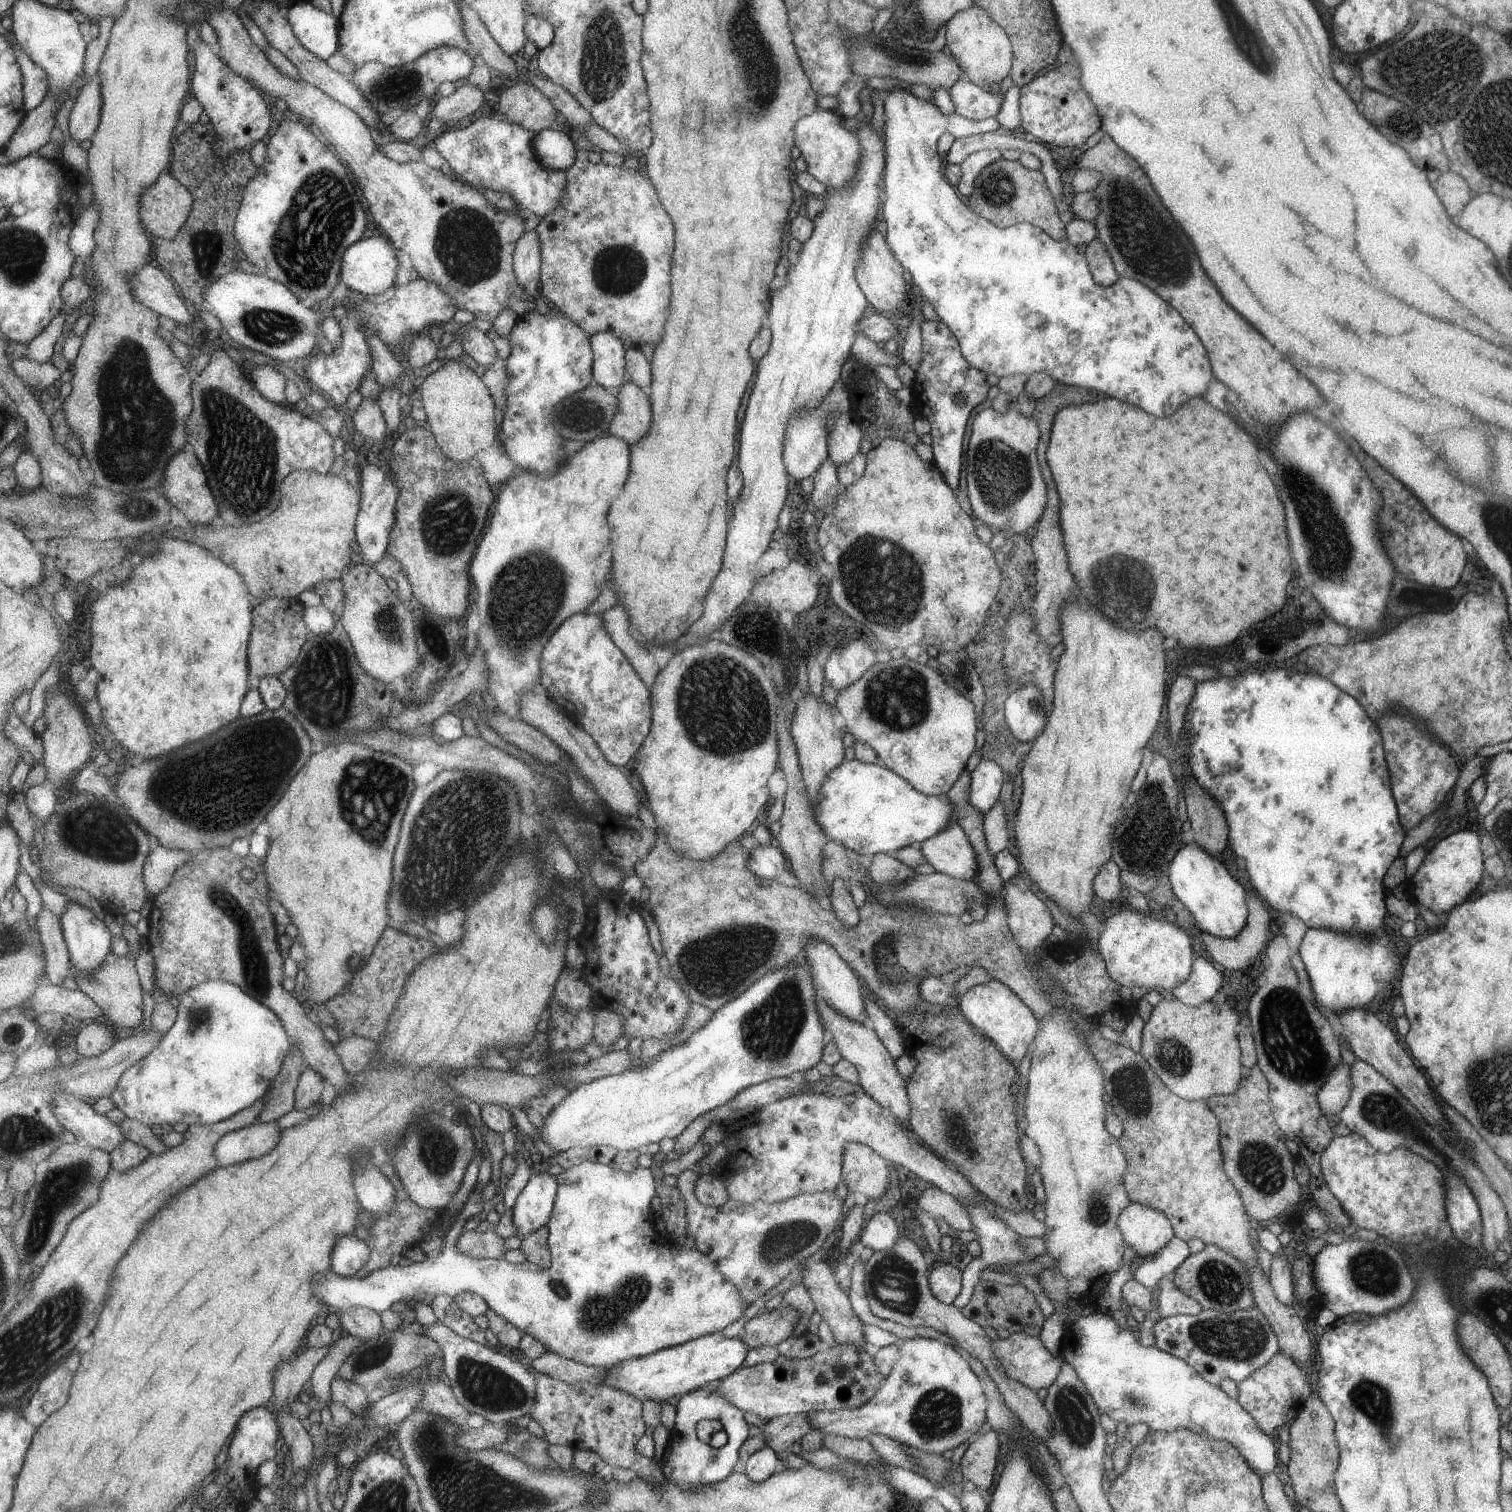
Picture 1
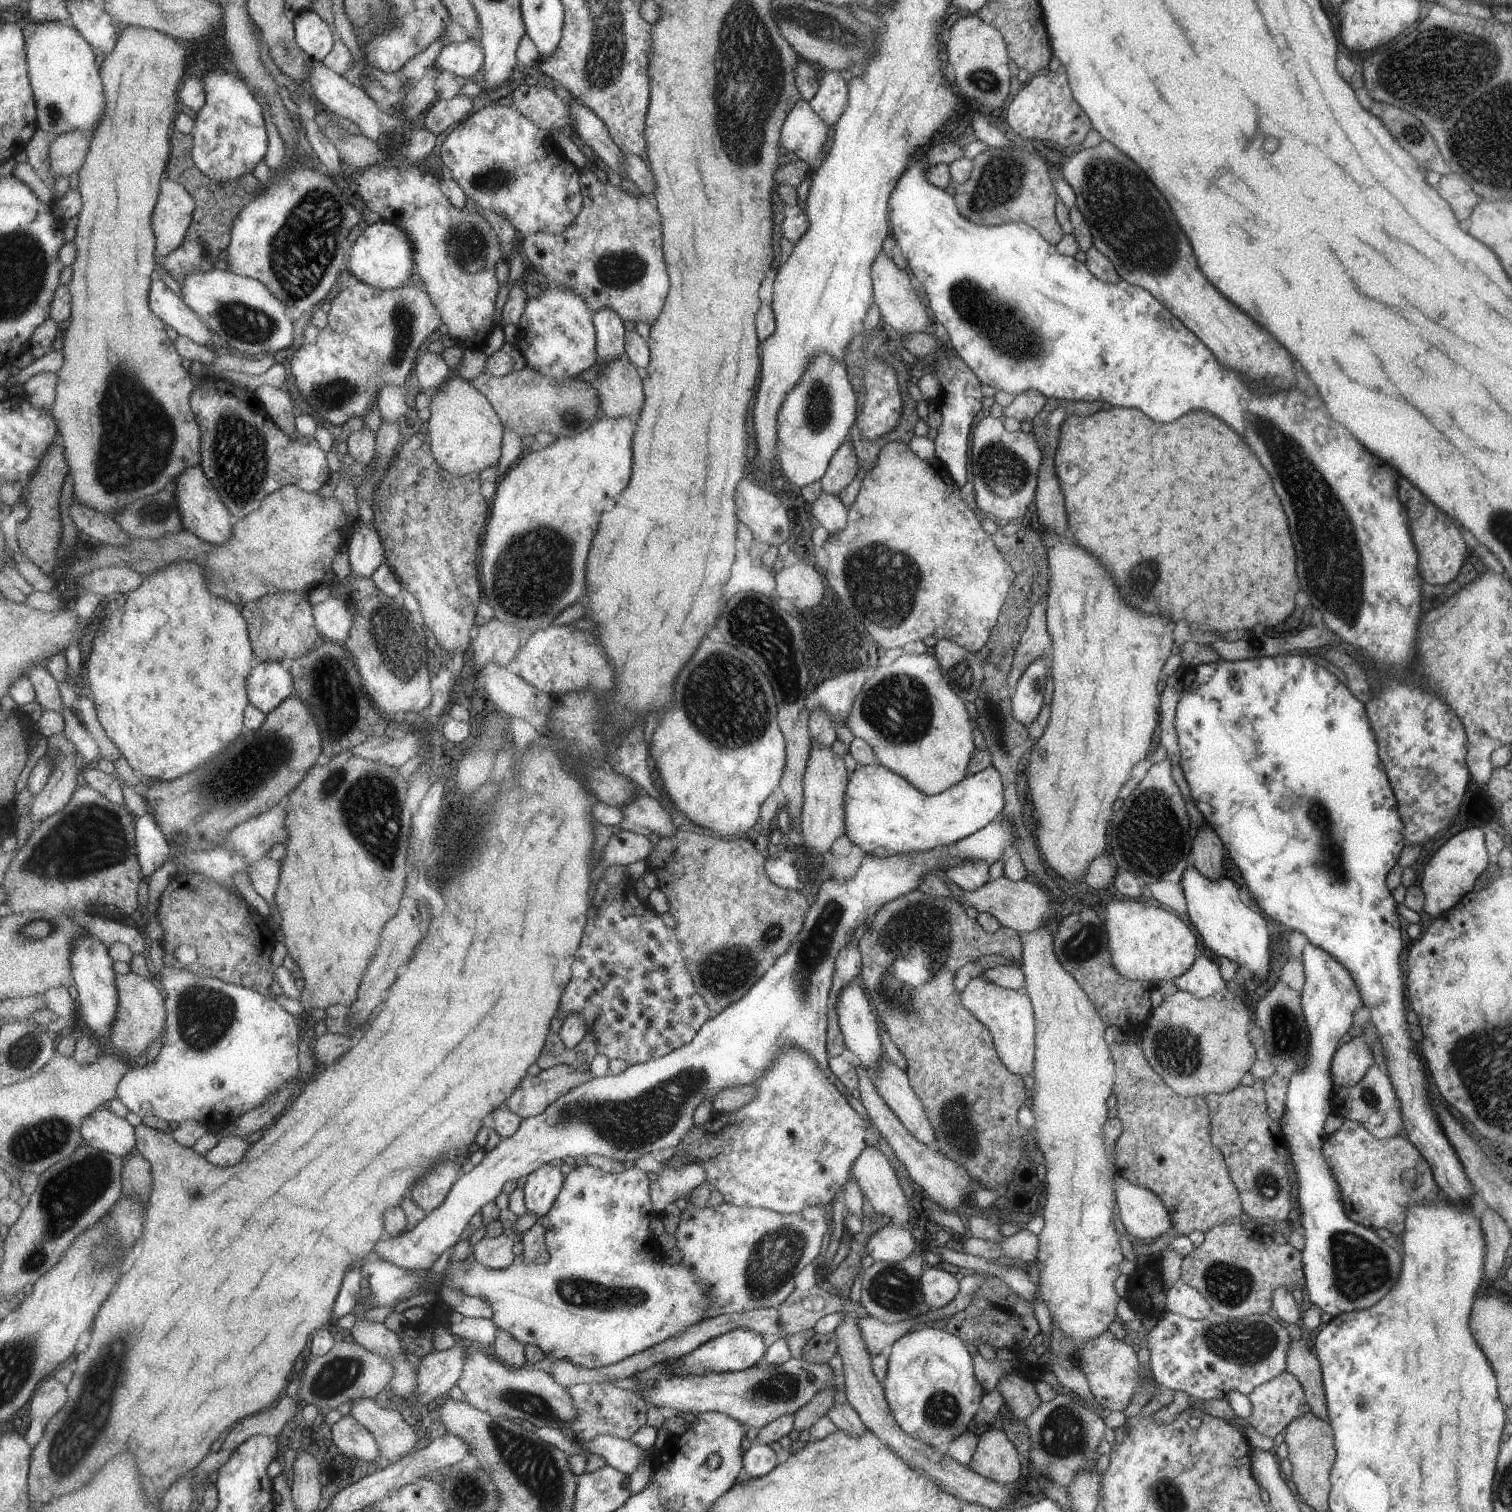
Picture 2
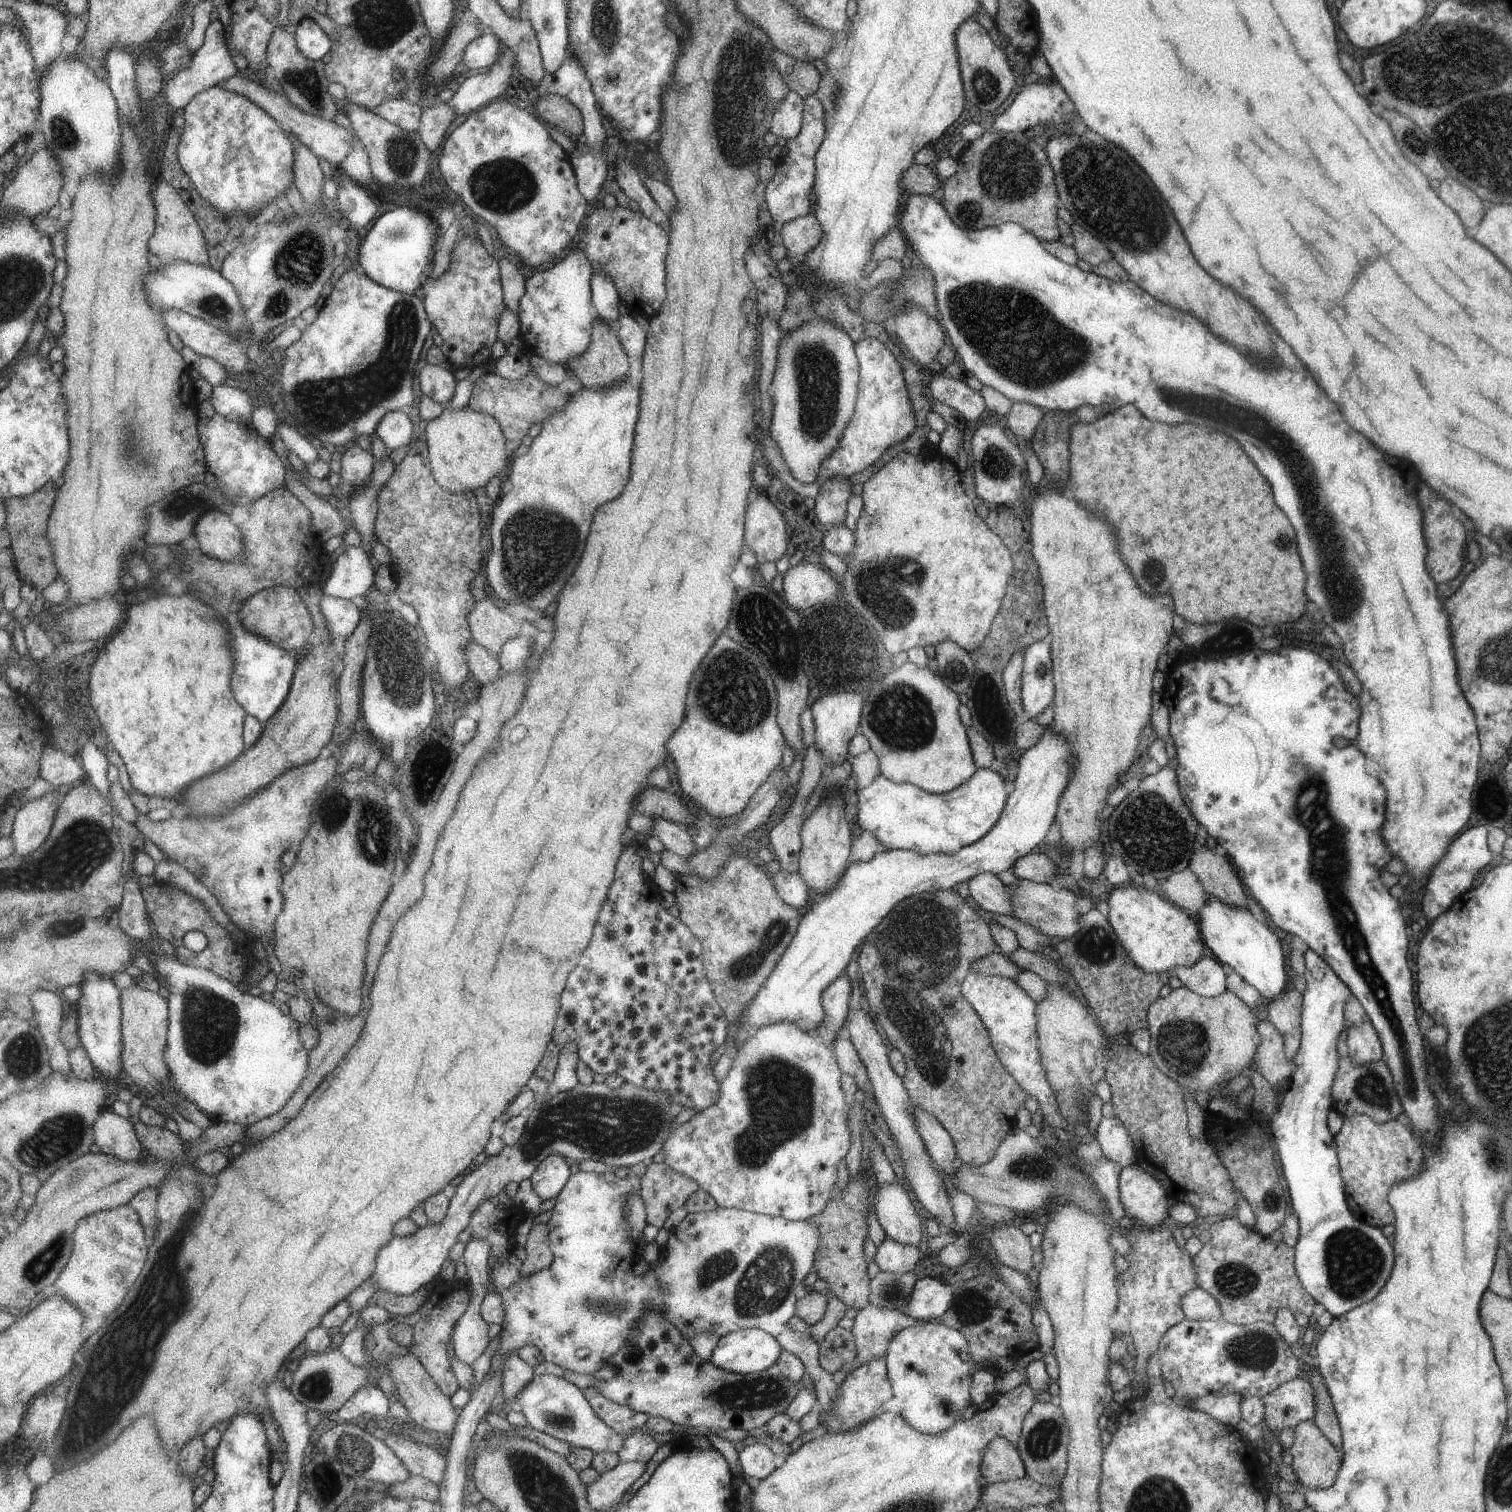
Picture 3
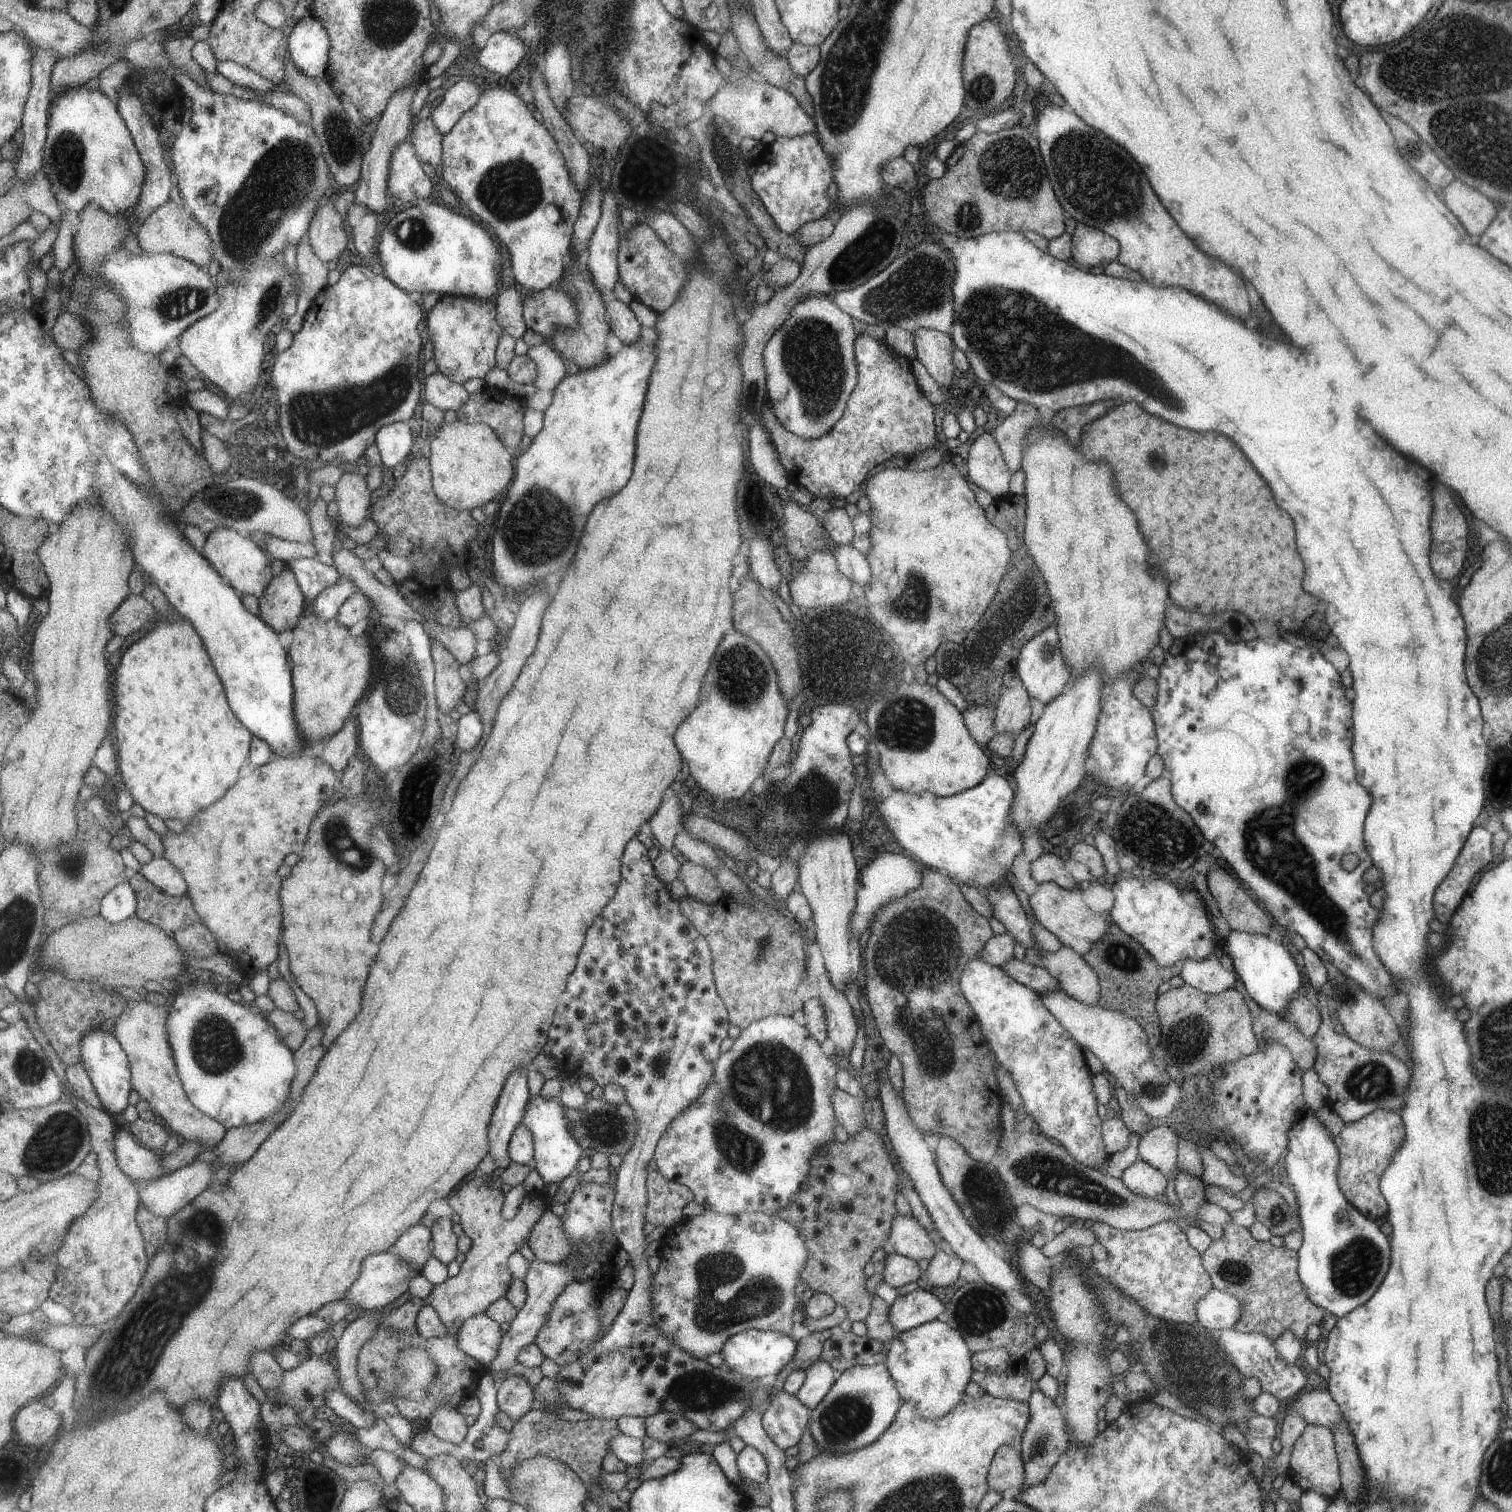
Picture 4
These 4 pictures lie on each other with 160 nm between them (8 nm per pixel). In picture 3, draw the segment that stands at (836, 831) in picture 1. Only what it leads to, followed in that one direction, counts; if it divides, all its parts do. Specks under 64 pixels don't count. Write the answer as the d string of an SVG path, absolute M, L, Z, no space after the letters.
M977 769L963 784L941 794L929 794L912 784L894 783L880 772L867 786L855 791L858 800L856 824L864 831L869 831L886 848L907 849L920 855L954 853L959 847L979 840L995 825L995 819L1003 813L1005 790L999 774L991 770Z

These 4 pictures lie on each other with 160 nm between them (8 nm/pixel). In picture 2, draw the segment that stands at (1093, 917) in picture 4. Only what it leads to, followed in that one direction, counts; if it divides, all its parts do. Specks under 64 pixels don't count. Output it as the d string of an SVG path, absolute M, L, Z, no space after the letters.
M1001 876L983 883L972 891L961 891L959 888L954 888L953 884L952 888L948 898L957 900L963 908L971 906L978 913L989 913L999 921L1000 926L1005 926L1018 933L1035 930L1043 923L1049 922L1048 917L1053 920L1054 914L1049 908L1049 902L1047 902L1047 896L1050 893L1044 887L1038 887L1024 879L1012 881L1005 876Z

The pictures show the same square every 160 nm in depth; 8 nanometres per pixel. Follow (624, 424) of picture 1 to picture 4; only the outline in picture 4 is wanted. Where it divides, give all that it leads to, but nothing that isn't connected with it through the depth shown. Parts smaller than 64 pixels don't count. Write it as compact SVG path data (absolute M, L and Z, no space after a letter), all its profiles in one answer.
M571 250L567 258L566 271L557 287L567 291L576 300L578 313L580 314L580 326L577 331L563 331L561 326L556 336L553 337L556 350L563 358L576 364L579 370L586 371L603 364L610 357L609 348L607 348L607 338L609 338L609 332L612 331L612 326L608 316L608 300L598 287L592 283L586 255L584 255L584 259L577 259Z

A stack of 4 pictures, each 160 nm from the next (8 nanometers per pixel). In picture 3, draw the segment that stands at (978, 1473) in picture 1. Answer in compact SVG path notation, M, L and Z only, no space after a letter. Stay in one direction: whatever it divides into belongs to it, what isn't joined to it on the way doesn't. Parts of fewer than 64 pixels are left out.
M992 1438L980 1460L980 1476L985 1478L988 1484L1025 1477L1026 1472L1023 1472L1023 1464L1017 1451L1007 1438Z

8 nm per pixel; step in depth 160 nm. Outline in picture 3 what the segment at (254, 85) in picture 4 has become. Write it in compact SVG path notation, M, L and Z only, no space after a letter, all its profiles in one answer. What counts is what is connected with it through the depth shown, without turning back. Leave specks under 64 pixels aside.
M224 16L209 21L203 46L198 48L198 51L192 55L193 60L190 62L190 65L179 71L171 80L167 80L163 88L163 93L172 111L176 108L185 108L197 94L215 85L220 85L223 81L233 78L239 73L227 49L225 25Z

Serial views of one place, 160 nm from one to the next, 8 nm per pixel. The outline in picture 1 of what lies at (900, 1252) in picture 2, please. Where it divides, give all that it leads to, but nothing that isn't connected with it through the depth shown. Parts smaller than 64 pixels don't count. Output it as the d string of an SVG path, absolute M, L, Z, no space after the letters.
M879 1211L872 1214L865 1223L857 1239L856 1248L867 1246L873 1251L887 1250L895 1244L898 1236L895 1222L887 1212Z

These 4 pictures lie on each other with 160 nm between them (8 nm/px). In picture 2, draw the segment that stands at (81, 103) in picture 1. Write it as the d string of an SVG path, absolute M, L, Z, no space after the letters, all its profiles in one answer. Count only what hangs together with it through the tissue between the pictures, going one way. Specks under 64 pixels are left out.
M75 129L53 138L49 153L54 177L79 173L92 145L92 134Z

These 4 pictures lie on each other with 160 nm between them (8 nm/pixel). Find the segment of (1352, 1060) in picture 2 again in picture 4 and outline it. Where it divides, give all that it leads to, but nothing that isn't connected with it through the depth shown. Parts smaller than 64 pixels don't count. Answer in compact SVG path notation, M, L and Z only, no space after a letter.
M1331 963L1326 965L1329 982L1323 986L1323 992L1327 997L1332 997L1337 1003L1337 1016L1344 1034L1357 1044L1362 1045L1370 1051L1385 1051L1397 1056L1401 1062L1409 1064L1411 1068L1411 1060L1407 1054L1407 1048L1399 1036L1399 1030L1393 1022L1393 1018L1389 1016L1389 1012L1383 1006L1383 1000L1374 999L1364 989L1359 988L1352 980L1349 980L1344 974L1341 974Z

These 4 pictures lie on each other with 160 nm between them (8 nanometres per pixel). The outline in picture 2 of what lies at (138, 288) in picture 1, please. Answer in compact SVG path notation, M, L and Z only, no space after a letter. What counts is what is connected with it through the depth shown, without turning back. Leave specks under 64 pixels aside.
M155 276L150 288L149 300L157 316L160 316L161 320L164 320L166 324L177 330L179 335L191 337L191 340L197 344L213 347L213 343L211 342L211 328L206 328L203 322L199 320L198 312L193 310L184 300L181 300L181 298L157 276Z

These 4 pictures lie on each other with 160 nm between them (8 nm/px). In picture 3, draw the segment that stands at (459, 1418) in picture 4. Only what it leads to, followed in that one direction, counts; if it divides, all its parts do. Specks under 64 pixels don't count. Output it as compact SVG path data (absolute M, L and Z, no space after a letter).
M395 1355L388 1360L390 1375L397 1385L401 1403L407 1408L413 1424L424 1430L435 1430L437 1433L454 1432L454 1426L459 1414L447 1396L438 1386L436 1380L429 1374L426 1366L415 1355Z

